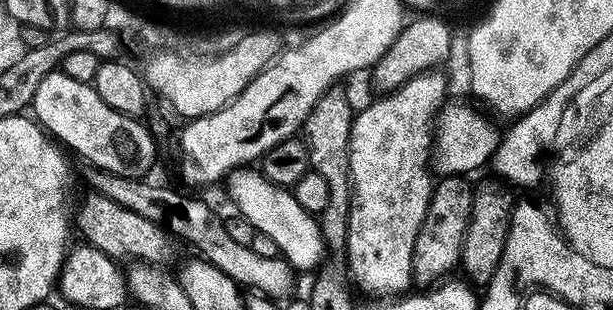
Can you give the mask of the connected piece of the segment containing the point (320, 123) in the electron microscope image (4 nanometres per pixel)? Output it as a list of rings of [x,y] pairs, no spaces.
[[[339,88],[326,90],[317,100],[309,116],[303,122],[301,137],[307,144],[307,155],[311,161],[311,169],[325,176],[325,184],[329,184],[329,204],[323,214],[318,215],[319,230],[323,233],[323,243],[326,247],[346,247],[351,216],[351,200],[353,187],[351,184],[351,123],[353,111],[346,99],[344,91]]]

